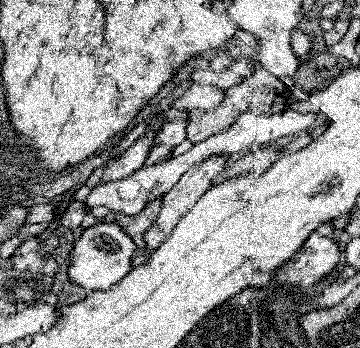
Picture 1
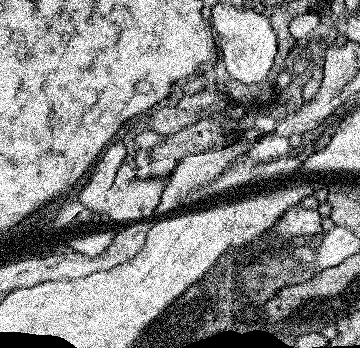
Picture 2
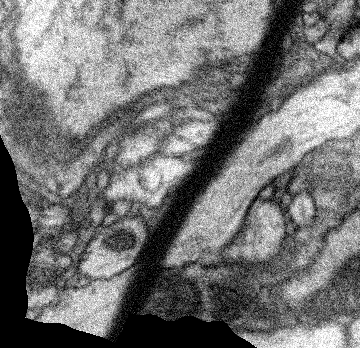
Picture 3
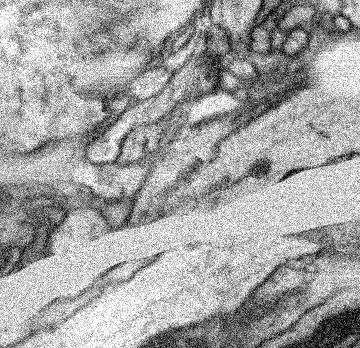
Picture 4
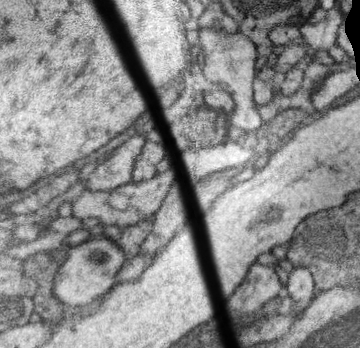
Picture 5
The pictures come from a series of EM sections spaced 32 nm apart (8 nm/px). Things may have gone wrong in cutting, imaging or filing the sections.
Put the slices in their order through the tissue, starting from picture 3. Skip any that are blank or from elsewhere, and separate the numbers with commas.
3, 1, 5, 4, 2

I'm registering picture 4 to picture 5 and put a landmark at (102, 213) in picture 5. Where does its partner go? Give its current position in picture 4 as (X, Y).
(93, 184)

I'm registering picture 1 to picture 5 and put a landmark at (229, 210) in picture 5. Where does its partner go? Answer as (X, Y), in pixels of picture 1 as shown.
(291, 174)

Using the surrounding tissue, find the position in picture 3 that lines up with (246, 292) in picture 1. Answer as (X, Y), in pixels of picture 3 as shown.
(192, 268)

